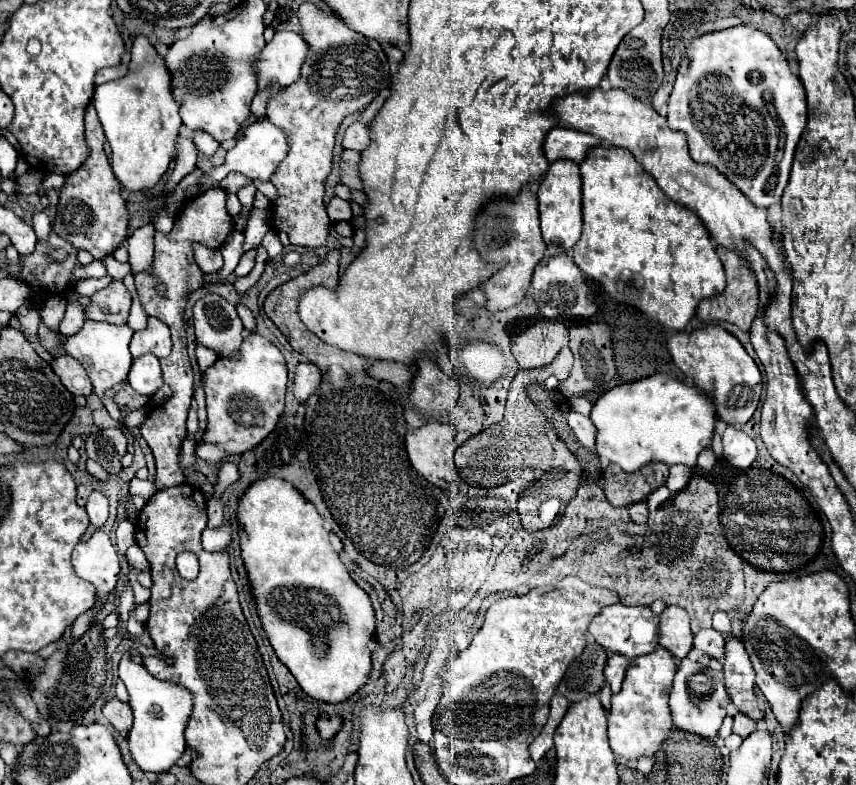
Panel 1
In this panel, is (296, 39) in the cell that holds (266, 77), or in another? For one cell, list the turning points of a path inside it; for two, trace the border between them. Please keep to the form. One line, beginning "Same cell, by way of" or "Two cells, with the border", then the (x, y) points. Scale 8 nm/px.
Same cell, by way of (273, 66)

